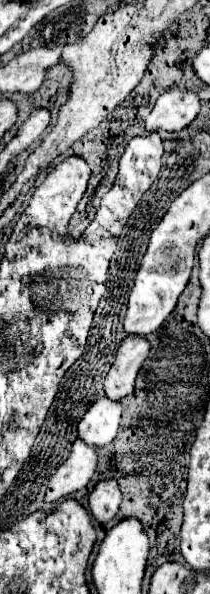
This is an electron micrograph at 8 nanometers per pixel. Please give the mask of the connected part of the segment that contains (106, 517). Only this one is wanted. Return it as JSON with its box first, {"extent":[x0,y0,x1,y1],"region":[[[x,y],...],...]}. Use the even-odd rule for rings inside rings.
{"extent":[88,480,122,526],"region":[[[116,480],[98,482],[98,486],[94,488],[94,492],[88,498],[90,512],[98,520],[98,524],[106,526],[118,514],[120,500],[122,500],[122,492],[120,492]]]}

